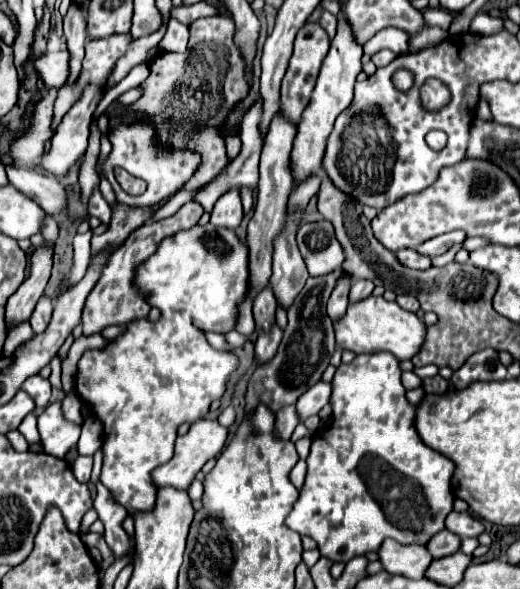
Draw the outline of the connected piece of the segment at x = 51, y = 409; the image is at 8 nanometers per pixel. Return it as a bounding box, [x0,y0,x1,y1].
[38,400,80,458]

